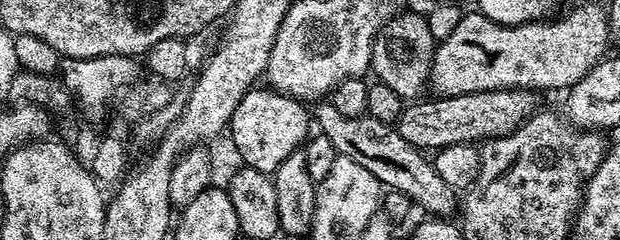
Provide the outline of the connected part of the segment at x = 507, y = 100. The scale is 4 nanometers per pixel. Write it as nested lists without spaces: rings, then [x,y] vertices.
[[[509,87],[495,91],[477,91],[467,95],[429,98],[403,106],[396,124],[400,137],[404,137],[404,141],[419,149],[437,149],[457,143],[477,144],[479,141],[508,135],[540,107],[539,92],[528,87]]]

